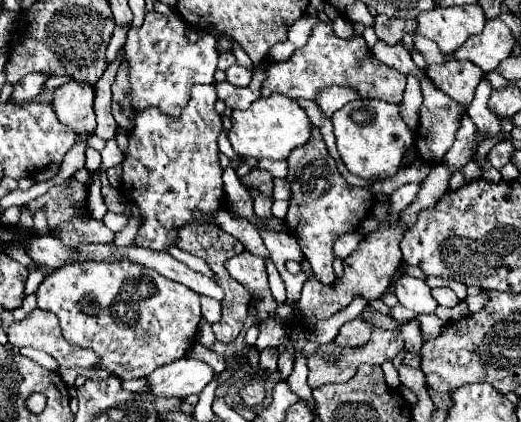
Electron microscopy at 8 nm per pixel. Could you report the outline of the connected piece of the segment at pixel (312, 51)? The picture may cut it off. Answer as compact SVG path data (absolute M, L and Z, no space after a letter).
M330 21L320 23L308 43L298 49L286 63L276 63L268 69L268 79L262 85L262 97L268 97L272 93L282 93L292 99L310 99L316 101L318 93L324 87L350 87L354 89L362 99L382 99L390 103L400 103L406 87L406 75L398 73L396 69L390 69L382 61L378 61L366 39L362 35L352 35L350 39L340 39L332 33Z

